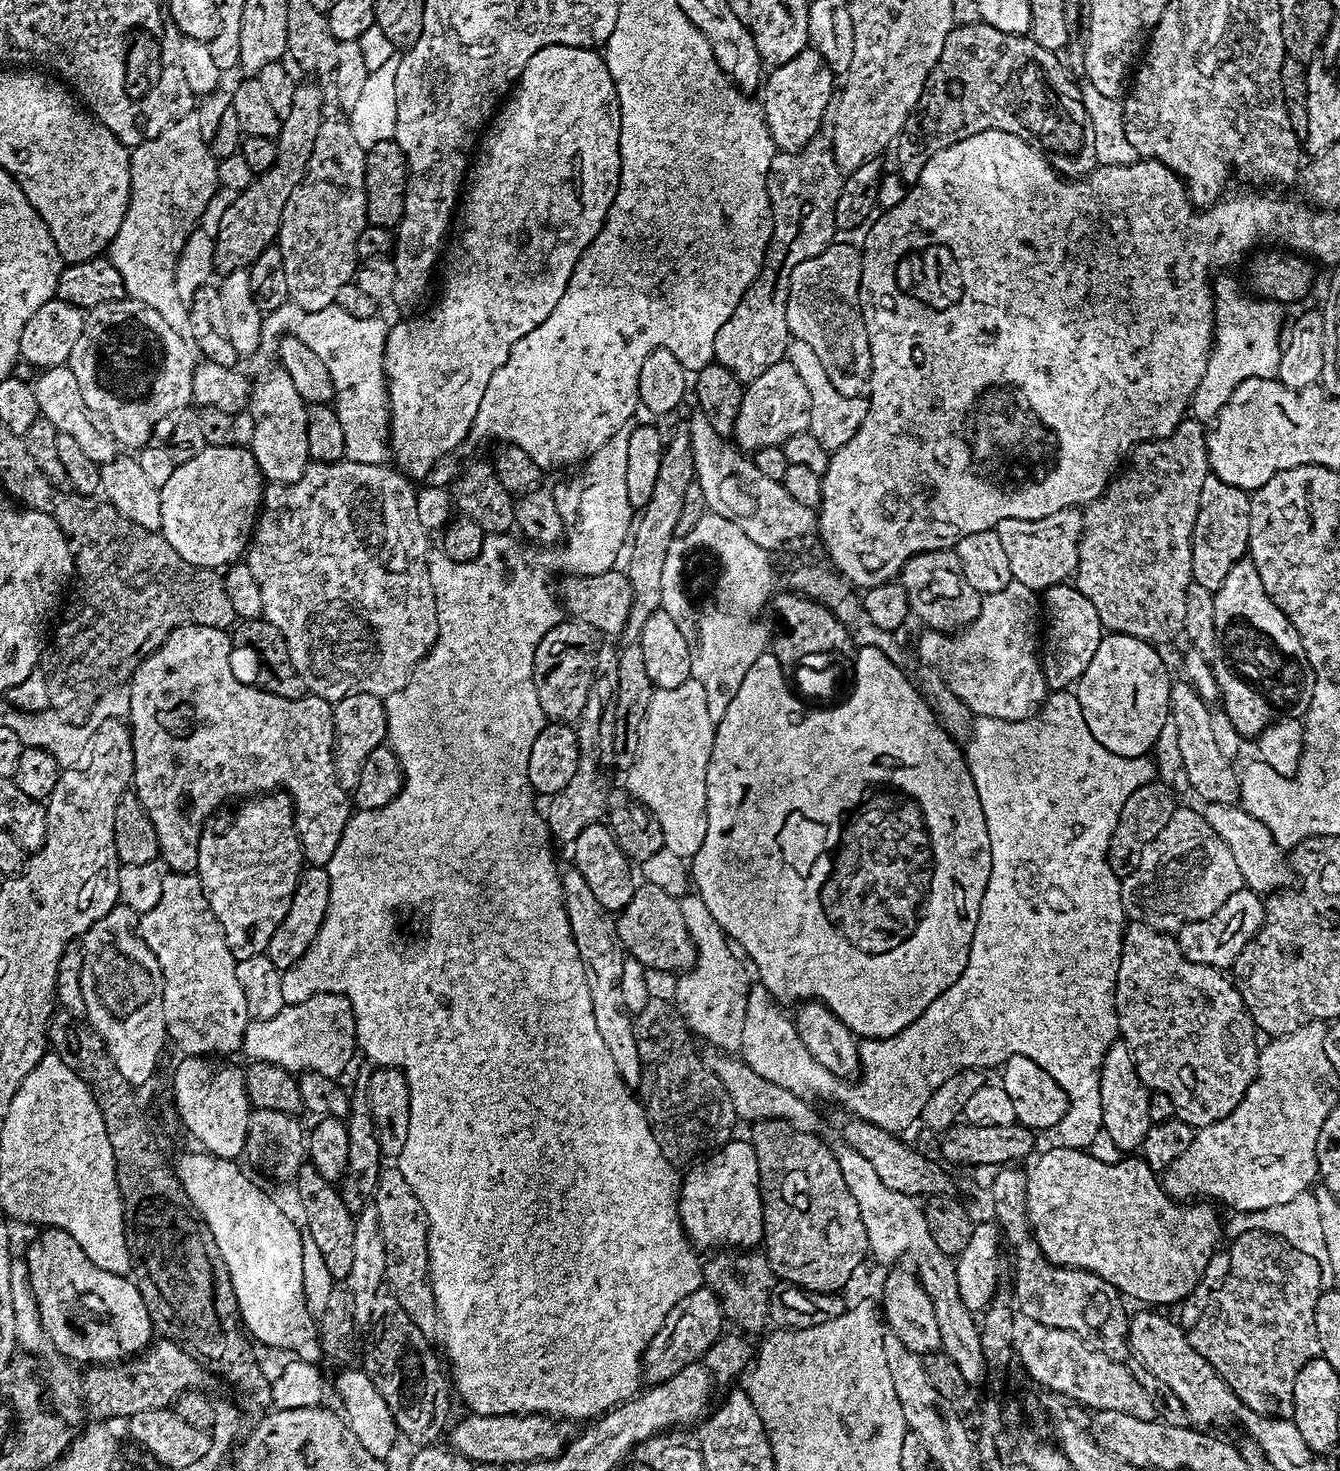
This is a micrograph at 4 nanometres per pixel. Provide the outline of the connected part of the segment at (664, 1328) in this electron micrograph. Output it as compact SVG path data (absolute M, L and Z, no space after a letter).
M706 1286L695 1288L690 1294L686 1294L686 1298L674 1302L672 1309L664 1316L664 1323L660 1325L658 1334L654 1334L654 1338L650 1338L650 1342L642 1350L643 1379L648 1379L649 1385L661 1384L672 1378L674 1374L678 1374L678 1370L701 1361L703 1356L712 1349L712 1343L720 1339L722 1335L720 1324L722 1325L722 1317L716 1293Z

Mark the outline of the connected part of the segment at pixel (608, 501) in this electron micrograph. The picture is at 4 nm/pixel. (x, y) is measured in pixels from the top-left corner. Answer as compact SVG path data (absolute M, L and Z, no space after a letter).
M620 428L602 445L598 451L583 461L581 470L577 476L569 478L565 484L554 488L554 507L559 514L564 527L562 535L561 552L548 550L544 560L552 568L561 568L568 576L600 576L604 572L613 571L617 567L616 559L621 559L622 549L630 536L630 529L634 524L634 510L628 502L626 494L626 442L628 441L629 429Z

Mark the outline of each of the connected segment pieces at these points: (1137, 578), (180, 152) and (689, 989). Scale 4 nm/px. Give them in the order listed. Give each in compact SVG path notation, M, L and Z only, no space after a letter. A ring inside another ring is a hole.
M1185 418L1180 421L1179 426L1168 436L1145 440L1144 443L1136 445L1127 457L1122 471L1113 475L1103 494L1083 509L1082 521L1084 528L1080 535L1080 551L1076 554L1074 586L1079 592L1086 594L1086 598L1090 598L1090 603L1093 604L1094 610L1098 610L1101 629L1117 636L1133 636L1139 640L1147 640L1153 646L1168 644L1176 635L1179 637L1183 633L1184 619L1186 618L1186 590L1194 583L1192 579L1194 522L1198 518L1198 502L1202 498L1202 482L1206 482L1208 475L1210 475L1210 465L1208 462L1208 437L1205 425L1193 418ZM1126 514L1134 514L1134 520L1128 522Z
M195 115L182 118L178 122L174 122L170 127L163 132L158 138L153 140L145 140L143 144L135 145L131 149L130 155L132 158L132 201L128 203L128 209L124 215L122 226L119 227L118 234L112 240L108 247L108 257L114 262L118 272L122 274L124 279L124 291L129 297L138 302L142 302L146 306L150 306L150 310L158 310L158 314L162 314L162 319L168 323L169 326L180 328L182 324L182 313L185 311L185 304L178 298L178 289L175 286L175 272L176 263L179 262L179 254L182 251L184 244L187 241L188 235L195 230L201 223L206 206L210 202L210 198L218 190L218 164L214 159L209 145L206 143L206 136L200 133L202 124Z
M685 894L679 901L688 939L694 949L694 963L677 979L681 980L676 984L675 1007L695 1035L697 1032L706 1043L720 1048L716 1050L721 1053L735 1053L742 1038L750 981L744 977L744 968L736 961L735 954L728 949L729 937L710 910L706 910L706 902L702 902L699 894Z

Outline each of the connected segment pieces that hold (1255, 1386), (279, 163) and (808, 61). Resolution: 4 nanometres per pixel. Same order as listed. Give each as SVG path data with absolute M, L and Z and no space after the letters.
M1250 1230L1235 1237L1227 1249L1230 1270L1224 1281L1212 1289L1210 1302L1187 1333L1188 1341L1212 1369L1228 1384L1230 1390L1250 1410L1273 1418L1291 1417L1294 1410L1294 1378L1306 1362L1320 1356L1314 1310L1322 1291L1318 1262L1294 1250L1290 1242L1269 1232Z
M297 83L294 106L290 106L290 114L283 116L280 121L280 132L274 138L277 158L272 168L259 173L244 192L235 193L226 206L226 211L222 213L213 242L213 269L217 273L247 269L254 262L254 258L262 254L262 250L277 243L286 200L306 174L313 153L314 138L324 121L322 104L325 93L320 92L318 85L306 83Z
M803 48L790 62L777 64L767 73L762 84L764 104L762 115L773 145L782 152L798 152L805 148L826 119L827 110L834 100L834 74L815 48Z

